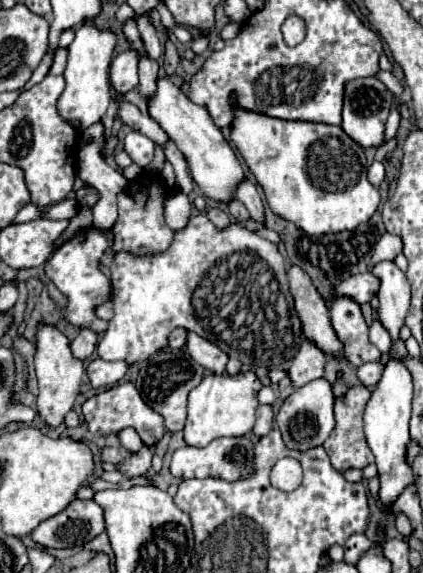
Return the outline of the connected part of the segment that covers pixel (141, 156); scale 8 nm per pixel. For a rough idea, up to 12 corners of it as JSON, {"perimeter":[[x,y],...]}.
{"perimeter":[[133,131],[125,137],[125,151],[139,167],[153,159],[155,143]]}

